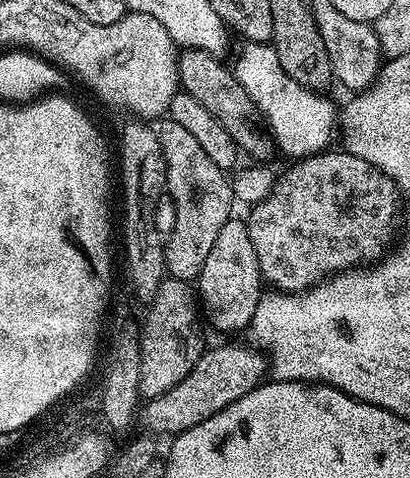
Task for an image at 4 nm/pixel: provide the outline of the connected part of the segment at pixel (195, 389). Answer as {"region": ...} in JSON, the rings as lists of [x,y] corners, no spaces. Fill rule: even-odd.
{"region":[[[225,343],[222,347],[210,346],[195,361],[195,369],[179,381],[167,393],[155,395],[144,400],[139,411],[139,423],[144,430],[154,437],[169,435],[176,437],[181,432],[199,425],[199,421],[207,421],[207,417],[215,417],[227,405],[239,401],[251,389],[261,386],[267,379],[266,352],[252,346],[240,347],[237,343]]]}

